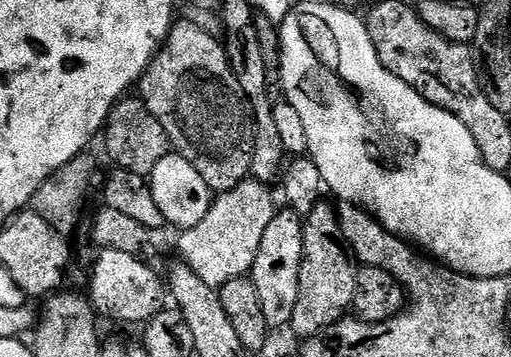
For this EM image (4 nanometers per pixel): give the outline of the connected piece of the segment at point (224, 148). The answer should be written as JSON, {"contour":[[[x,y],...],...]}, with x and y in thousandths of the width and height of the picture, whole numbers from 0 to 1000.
{"contour":[[[350,53],[335,67],[325,115],[303,151],[301,171],[286,188],[274,227],[276,246],[274,275],[290,308],[297,308],[305,342],[321,353],[335,417],[384,465],[384,487],[399,499],[413,541],[444,538],[485,501],[497,417],[497,325],[477,252],[470,252],[470,230],[462,230],[462,207],[454,207],[432,109],[399,95],[389,76]]]}

